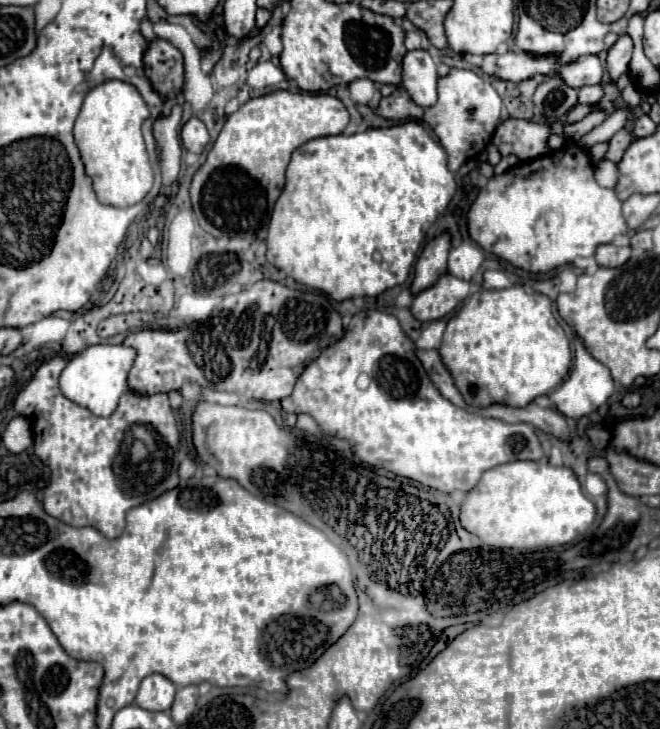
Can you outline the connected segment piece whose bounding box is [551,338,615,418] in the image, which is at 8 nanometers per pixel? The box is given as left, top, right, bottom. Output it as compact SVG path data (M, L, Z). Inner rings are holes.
M577 338L577 346L575 346L575 364L573 364L573 370L569 374L569 378L557 386L551 394L551 400L555 402L557 410L563 414L563 416L569 416L569 418L583 418L583 416L589 416L591 412L597 412L599 406L603 406L609 396L615 392L615 384L613 384L613 378L611 378L611 372L607 366L603 366L599 360L595 360L587 350L585 346L581 344L581 340Z

